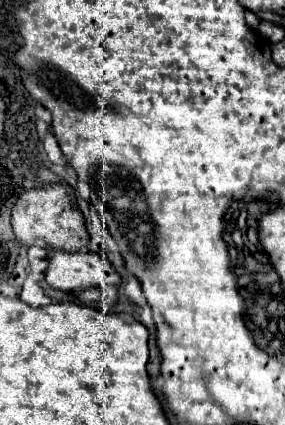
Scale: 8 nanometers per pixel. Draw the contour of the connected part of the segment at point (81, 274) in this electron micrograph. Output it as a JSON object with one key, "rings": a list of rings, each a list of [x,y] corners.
{"rings":[[[52,251],[46,281],[54,289],[76,293],[90,287],[120,285],[120,273],[100,253],[64,253]]]}

